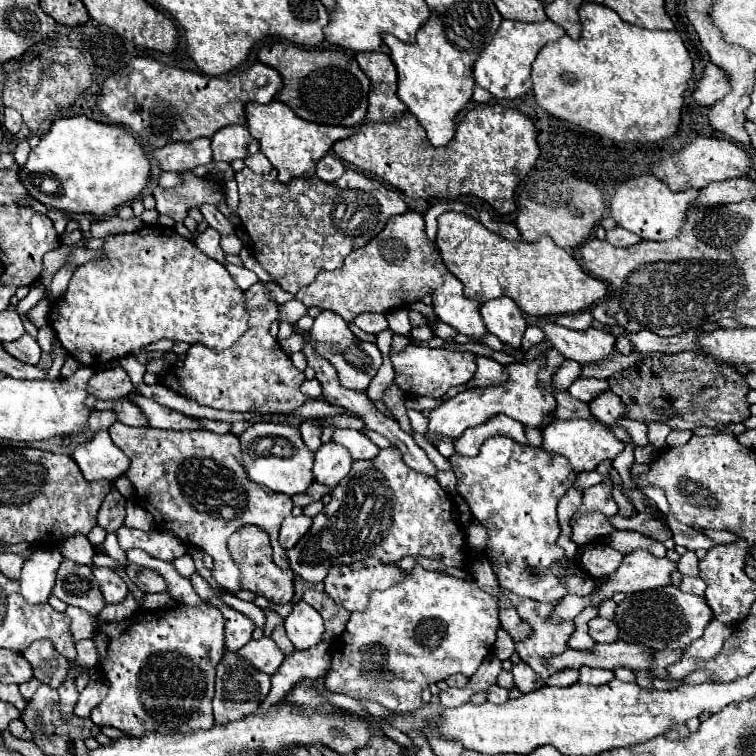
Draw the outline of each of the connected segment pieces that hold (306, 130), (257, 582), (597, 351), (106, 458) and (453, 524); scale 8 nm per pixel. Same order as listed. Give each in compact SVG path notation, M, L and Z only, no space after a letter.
M271 101L267 105L259 103L247 103L247 127L251 135L259 141L261 153L271 161L273 167L277 167L279 181L287 183L293 177L313 177L315 175L315 163L329 153L335 141L349 137L355 133L353 127L333 127L333 125L317 125L313 121L305 121L297 117L287 105L279 101Z
M245 525L239 527L229 539L229 551L235 563L241 567L243 575L243 589L249 589L257 595L269 597L273 603L289 603L293 597L293 571L281 571L273 563L273 549L269 543L269 535L255 527L255 525Z
M541 323L539 327L553 349L557 349L565 359L573 359L581 365L597 363L613 353L615 337L607 331L593 327L585 331L573 331L555 323Z
M107 429L95 431L89 441L77 445L71 457L75 459L87 481L115 481L129 467L129 457L111 441Z
M395 447L381 449L375 459L353 461L349 475L335 489L331 489L331 499L333 501L325 507L341 507L341 509L331 517L325 515L323 511L315 515L311 529L297 541L293 549L287 551L291 569L305 581L319 583L327 577L333 565L349 565L367 557L377 557L383 563L395 563L405 555L411 557L421 555L443 561L447 567L461 567L461 569L467 567L467 543L459 523L453 517L451 497L443 491L437 479L419 475L417 471L407 467Z

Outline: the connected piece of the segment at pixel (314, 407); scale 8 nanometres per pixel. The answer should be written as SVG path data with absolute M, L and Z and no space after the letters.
M308 399L297 411L290 414L290 416L301 419L309 418L324 418L324 417L333 417L336 415L348 415L352 417L357 417L355 413L351 411L335 406L330 405L325 401L319 399Z

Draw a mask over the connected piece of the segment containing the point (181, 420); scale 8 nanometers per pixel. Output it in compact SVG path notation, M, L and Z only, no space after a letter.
M133 391L129 395L129 399L143 411L143 415L149 421L149 427L159 427L159 429L199 429L199 423L183 413L171 411L155 401L151 401L149 397L143 397L141 393Z

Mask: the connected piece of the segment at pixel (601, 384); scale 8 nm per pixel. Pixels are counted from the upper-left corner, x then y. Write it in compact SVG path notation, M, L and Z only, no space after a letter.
M579 377L579 379L569 387L569 393L571 393L575 399L579 399L579 401L589 403L593 397L597 397L599 393L603 393L603 391L607 391L607 389L609 389L607 381L581 379L581 377Z

